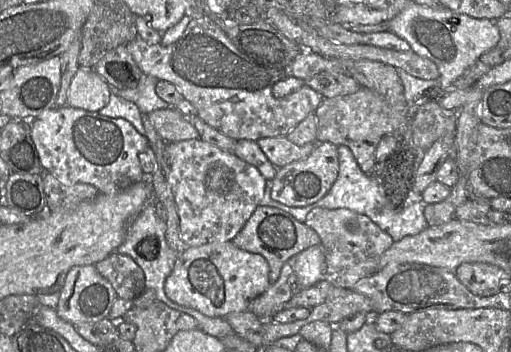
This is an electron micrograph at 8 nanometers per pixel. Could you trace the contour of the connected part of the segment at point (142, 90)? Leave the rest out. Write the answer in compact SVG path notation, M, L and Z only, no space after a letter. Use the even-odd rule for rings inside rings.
M142 73L138 85L132 89L118 89L109 85L110 93L115 94L127 101L133 102L139 110L148 114L154 110L169 108L170 104L162 100L156 93L155 88L159 79Z

